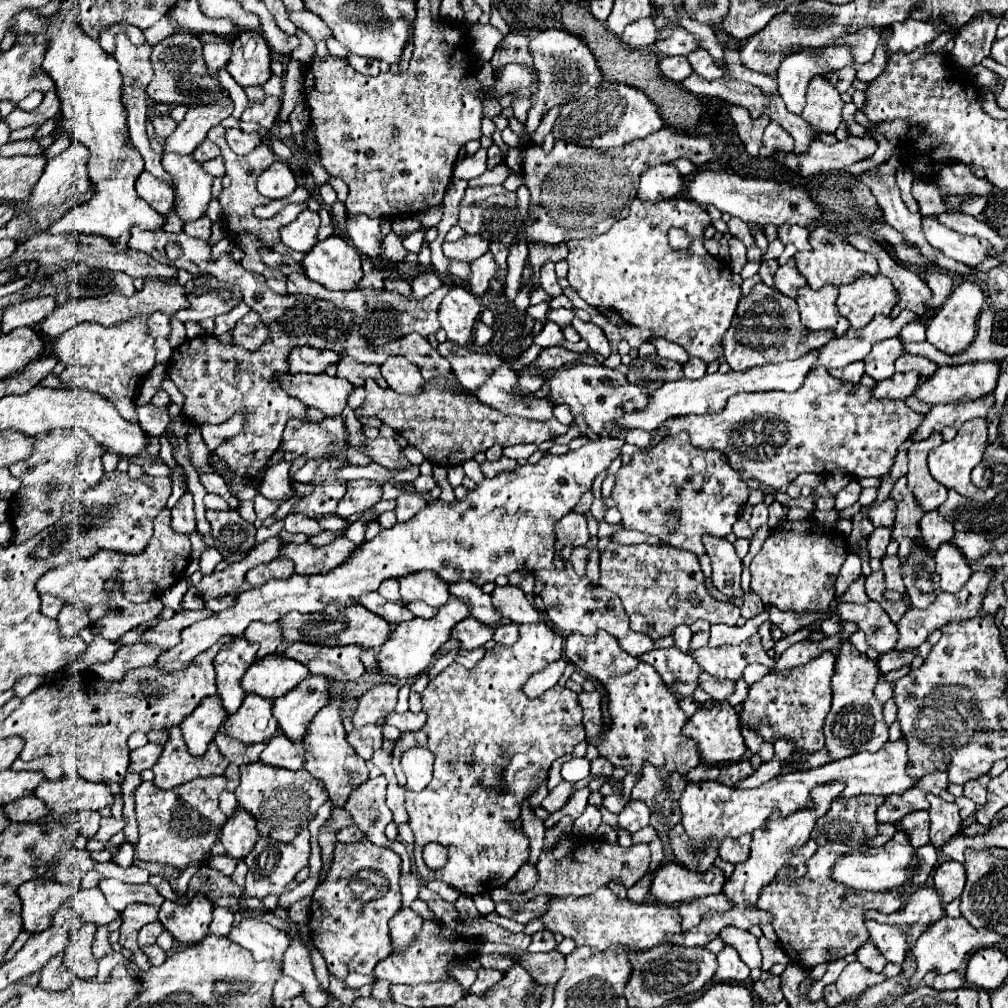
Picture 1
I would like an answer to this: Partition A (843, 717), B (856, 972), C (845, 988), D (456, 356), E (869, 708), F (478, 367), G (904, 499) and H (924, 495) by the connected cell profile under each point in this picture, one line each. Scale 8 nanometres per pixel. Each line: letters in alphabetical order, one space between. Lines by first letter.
A E
B C
D F
G
H

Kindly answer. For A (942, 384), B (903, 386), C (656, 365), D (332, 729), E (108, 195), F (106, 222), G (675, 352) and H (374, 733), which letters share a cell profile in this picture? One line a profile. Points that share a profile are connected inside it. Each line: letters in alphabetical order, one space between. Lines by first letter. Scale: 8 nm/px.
A
B
C
D
E F
G
H

